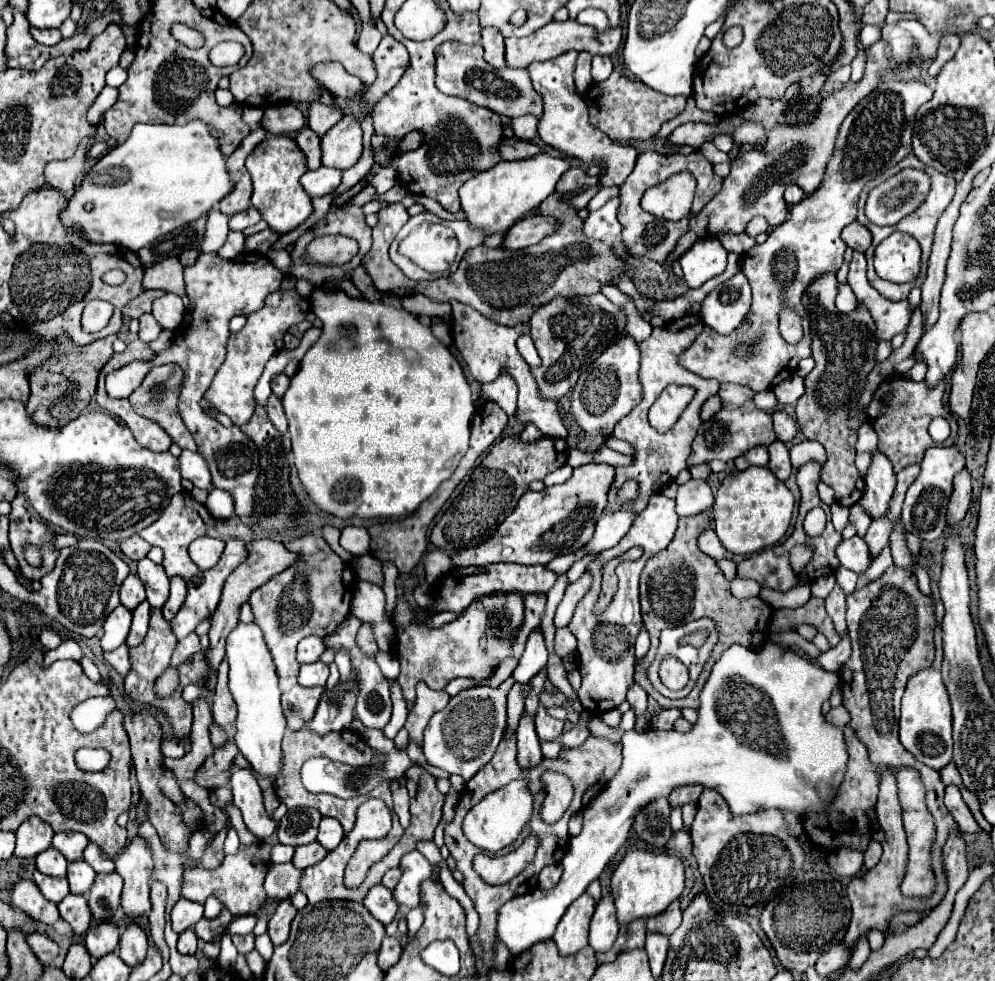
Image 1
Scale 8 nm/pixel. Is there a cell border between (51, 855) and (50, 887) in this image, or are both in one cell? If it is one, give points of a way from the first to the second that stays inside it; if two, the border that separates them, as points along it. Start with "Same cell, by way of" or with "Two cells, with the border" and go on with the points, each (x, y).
Two cells, with the border (36, 870), (39, 870), (41, 873), (43, 873), (43, 875), (49, 875), (49, 877), (66, 878)

